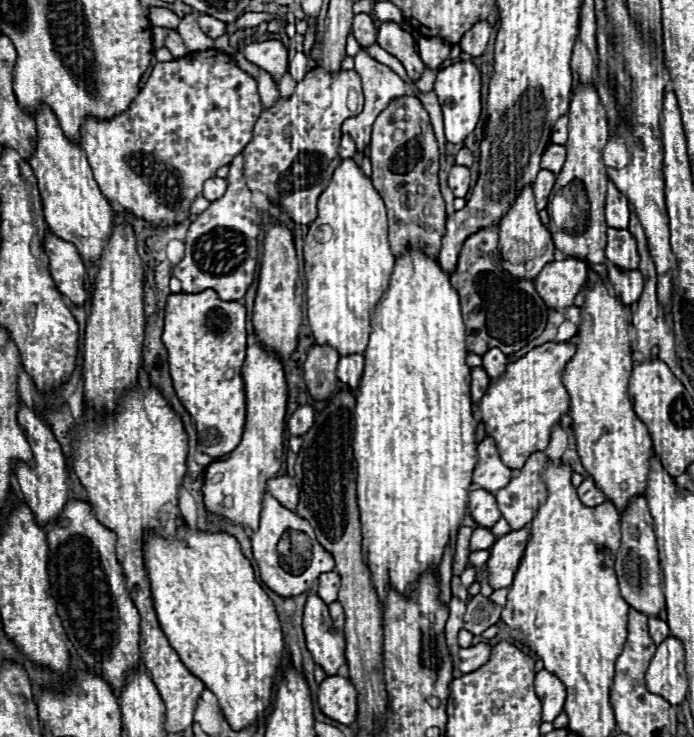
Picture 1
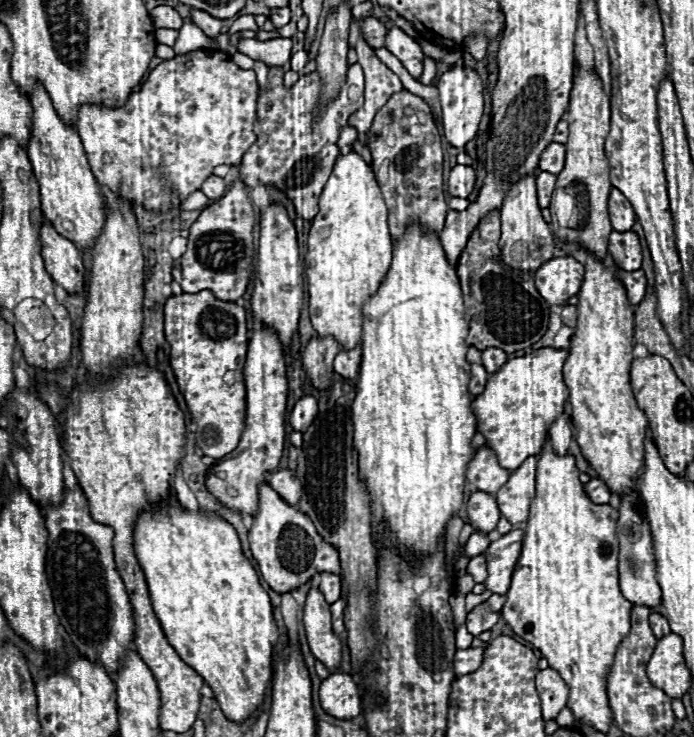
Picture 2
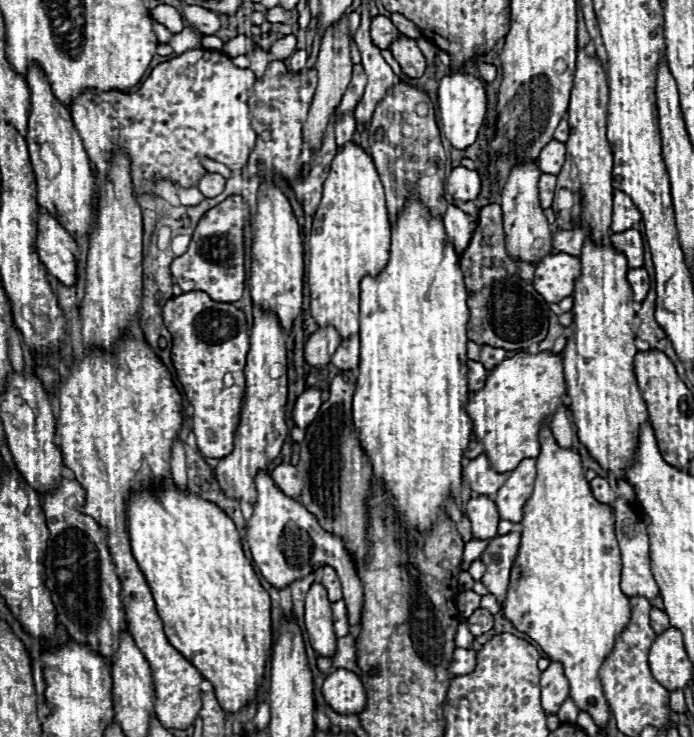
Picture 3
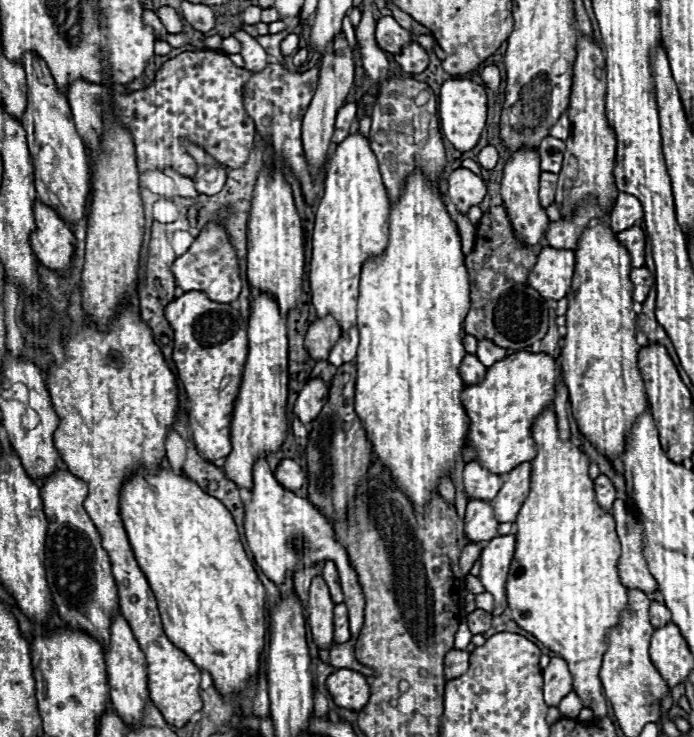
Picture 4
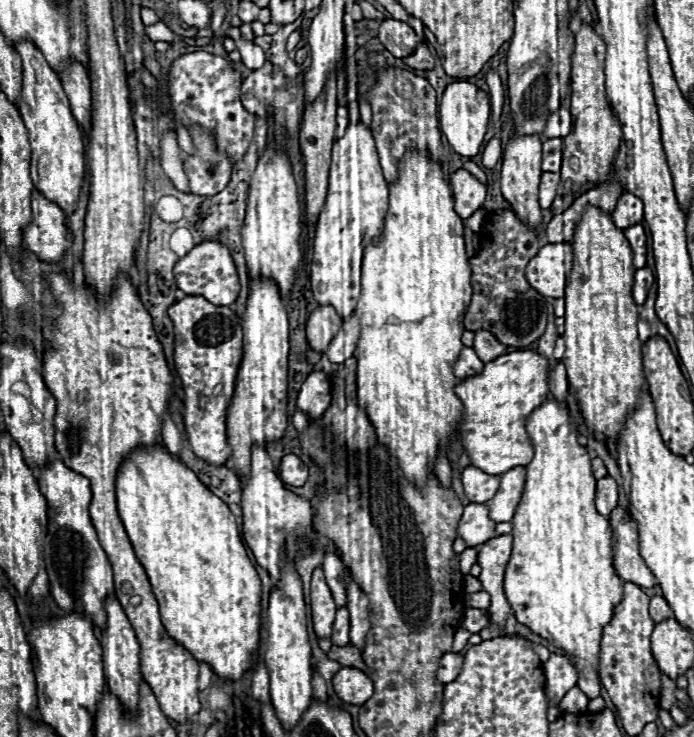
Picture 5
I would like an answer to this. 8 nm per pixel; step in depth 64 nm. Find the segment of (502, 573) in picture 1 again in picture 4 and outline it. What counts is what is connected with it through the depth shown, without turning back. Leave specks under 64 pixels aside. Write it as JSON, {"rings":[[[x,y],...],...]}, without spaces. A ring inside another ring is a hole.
{"rings":[[[514,534],[496,536],[480,552],[482,568],[480,568],[478,578],[482,580],[486,592],[494,596],[494,610],[492,610],[494,616],[502,616],[504,610],[508,608],[506,576],[508,576],[508,566],[514,556],[514,544],[516,544]]]}

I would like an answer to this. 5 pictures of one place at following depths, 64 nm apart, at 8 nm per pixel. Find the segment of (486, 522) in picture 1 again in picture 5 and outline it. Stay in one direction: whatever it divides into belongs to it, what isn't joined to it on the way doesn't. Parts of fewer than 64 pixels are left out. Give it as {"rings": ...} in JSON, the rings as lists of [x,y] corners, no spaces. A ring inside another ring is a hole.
{"rings":[[[468,504],[458,524],[458,538],[462,538],[466,546],[476,548],[494,536],[494,524],[496,522],[488,518],[486,506]]]}

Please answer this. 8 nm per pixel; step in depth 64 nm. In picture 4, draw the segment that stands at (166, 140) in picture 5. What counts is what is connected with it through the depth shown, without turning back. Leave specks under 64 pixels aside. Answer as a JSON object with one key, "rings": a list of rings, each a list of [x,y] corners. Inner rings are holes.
{"rings":[[[166,168],[164,174],[174,180],[176,188],[178,188],[178,196],[184,196],[184,198],[196,198],[196,196],[198,196],[196,190],[194,190],[194,186],[192,186],[192,180],[190,180],[190,178],[182,176],[182,174],[176,172],[174,168]]]}

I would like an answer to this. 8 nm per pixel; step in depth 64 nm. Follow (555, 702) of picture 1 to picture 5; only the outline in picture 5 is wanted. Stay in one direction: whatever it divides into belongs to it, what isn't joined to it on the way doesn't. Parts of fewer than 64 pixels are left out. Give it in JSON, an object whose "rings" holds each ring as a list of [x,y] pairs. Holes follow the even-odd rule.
{"rings":[[[550,654],[550,658],[542,664],[546,676],[546,694],[550,700],[562,700],[562,696],[576,686],[578,670],[564,654]]]}

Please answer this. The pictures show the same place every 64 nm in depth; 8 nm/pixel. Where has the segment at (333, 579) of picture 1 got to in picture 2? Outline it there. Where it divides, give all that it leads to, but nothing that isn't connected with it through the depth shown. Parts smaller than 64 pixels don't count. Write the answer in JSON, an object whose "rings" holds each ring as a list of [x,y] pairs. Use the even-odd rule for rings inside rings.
{"rings":[[[322,572],[322,582],[320,582],[320,590],[326,596],[326,602],[332,604],[336,600],[340,600],[340,576],[332,574],[332,572]]]}

